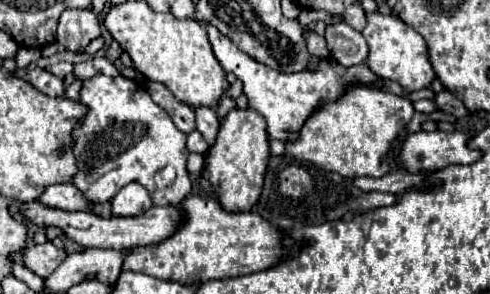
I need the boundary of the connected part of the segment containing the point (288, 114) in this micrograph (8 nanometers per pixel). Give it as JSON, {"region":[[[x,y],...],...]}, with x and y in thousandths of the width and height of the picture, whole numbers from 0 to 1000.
{"region":[[[420,88],[424,136],[433,150],[433,177],[461,252],[478,252],[482,272],[498,293],[498,327],[506,333],[506,367],[527,381],[543,408],[543,442],[551,469],[592,476],[608,463],[612,429],[637,388],[637,374],[653,354],[653,340],[682,340],[694,327],[706,279],[743,279],[755,286],[767,259],[747,231],[747,218],[702,231],[682,204],[657,204],[649,245],[604,245],[580,252],[559,245],[559,231],[522,211],[518,197],[502,190],[490,163],[482,163],[461,122],[453,122],[437,88]]]}

